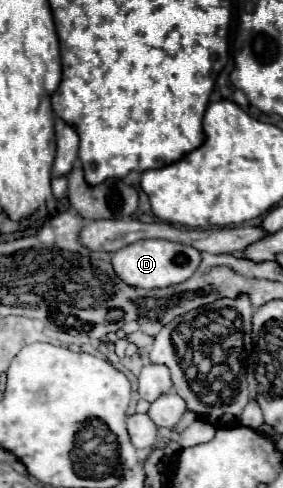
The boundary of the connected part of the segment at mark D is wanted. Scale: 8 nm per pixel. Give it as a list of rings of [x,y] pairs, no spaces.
[[[157,238],[157,240],[141,240],[117,250],[117,254],[111,256],[111,262],[117,274],[121,274],[121,280],[129,282],[131,286],[167,288],[185,282],[197,270],[197,266],[201,264],[201,252],[181,242]]]

